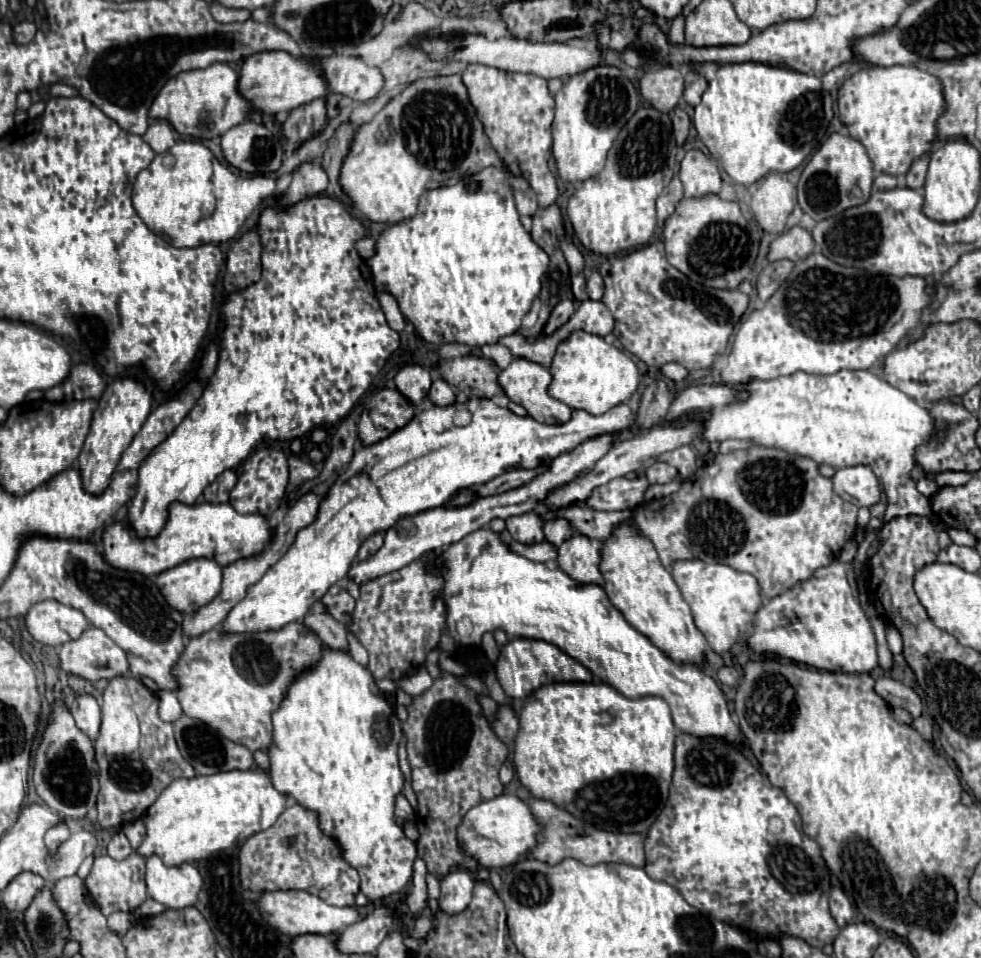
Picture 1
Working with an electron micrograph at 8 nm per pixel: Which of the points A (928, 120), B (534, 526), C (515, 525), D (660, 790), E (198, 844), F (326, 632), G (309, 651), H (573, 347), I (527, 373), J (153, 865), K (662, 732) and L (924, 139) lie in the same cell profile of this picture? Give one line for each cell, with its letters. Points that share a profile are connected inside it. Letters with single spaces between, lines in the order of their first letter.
A L
B C
D K
E
F
G
H
I
J

